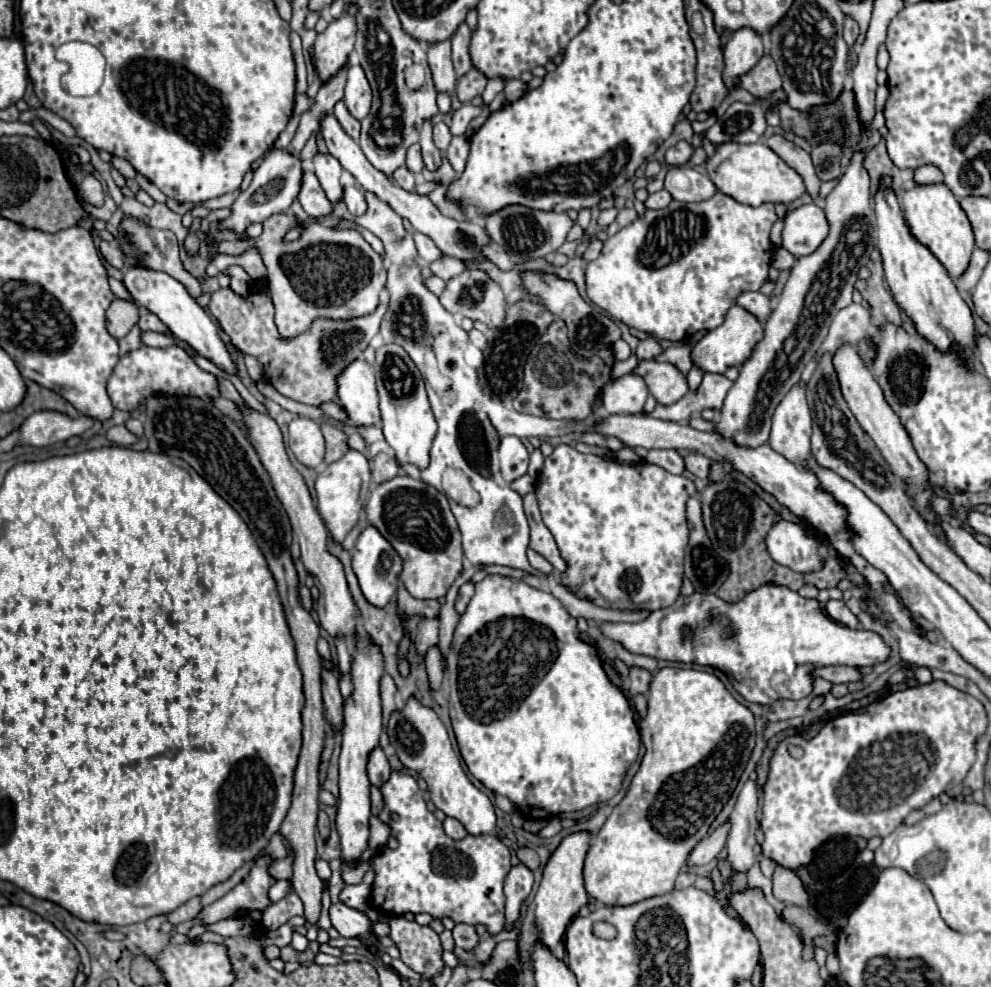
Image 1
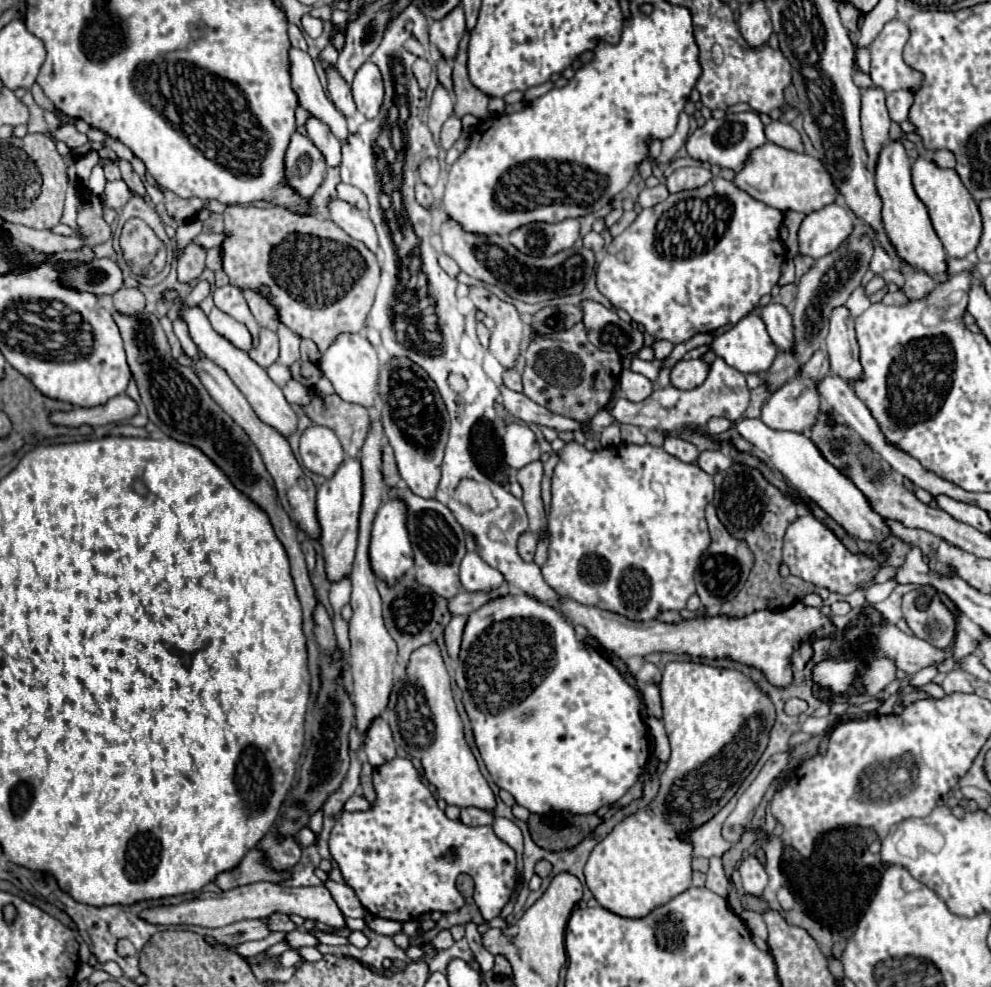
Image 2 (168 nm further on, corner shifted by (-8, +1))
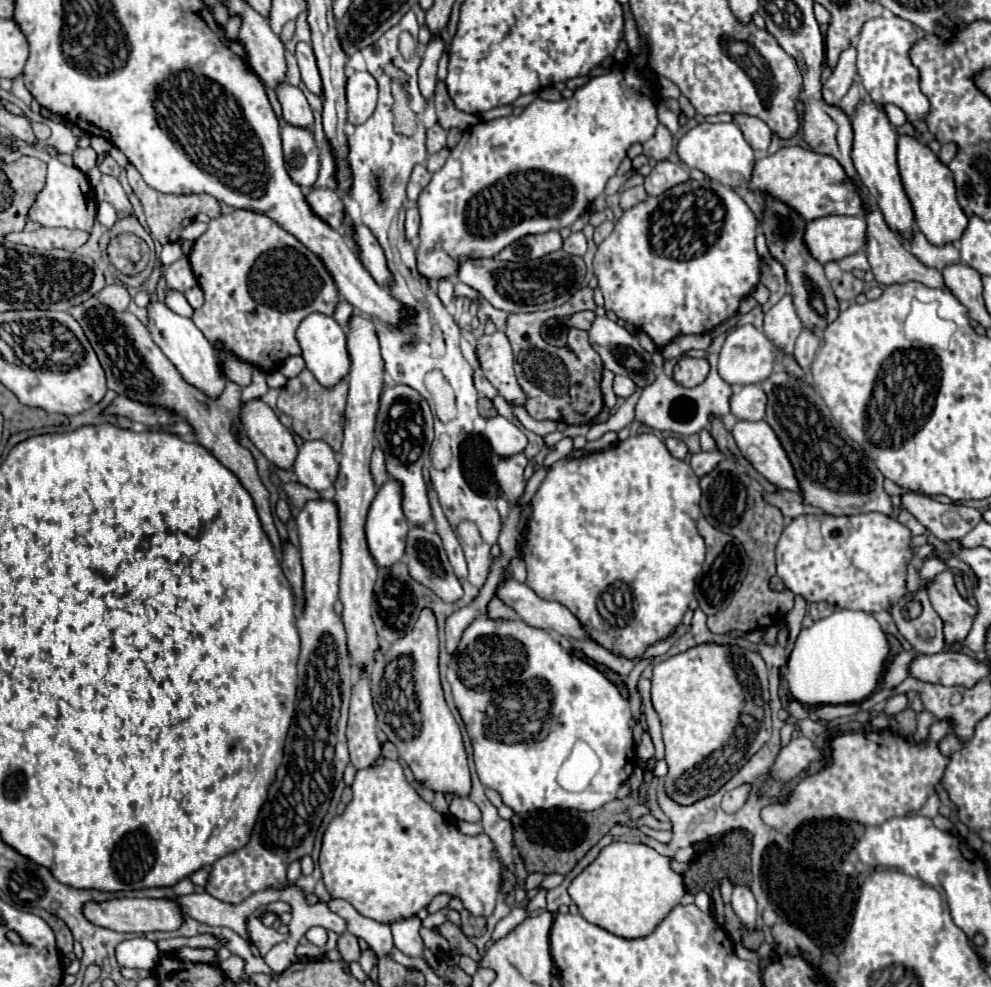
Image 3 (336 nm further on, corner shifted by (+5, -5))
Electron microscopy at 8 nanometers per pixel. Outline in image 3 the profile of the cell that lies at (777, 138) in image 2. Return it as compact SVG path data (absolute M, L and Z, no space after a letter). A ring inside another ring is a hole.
M736 114L734 116L736 124L740 126L746 142L754 148L754 150L768 150L770 142L772 142L772 130L768 128L766 122L762 122L760 118L752 118L752 116L742 116Z

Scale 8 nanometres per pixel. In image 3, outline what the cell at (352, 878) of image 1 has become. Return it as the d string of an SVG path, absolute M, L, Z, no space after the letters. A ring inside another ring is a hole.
M384 760L378 766L358 770L352 792L352 802L346 806L344 814L336 816L328 824L322 838L320 870L332 898L350 902L362 916L382 924L392 924L418 914L438 894L460 898L464 908L474 916L488 918L494 912L500 890L502 862L488 834L468 836L458 832L454 824L444 822L442 814L432 810L432 806L424 802L406 782L402 766L396 760Z

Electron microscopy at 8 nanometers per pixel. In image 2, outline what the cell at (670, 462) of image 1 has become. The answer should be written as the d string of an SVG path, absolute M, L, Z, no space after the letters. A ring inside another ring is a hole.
M667 436L667 438L665 438L663 448L665 448L669 454L677 456L679 460L683 460L683 462L695 462L695 460L697 460L697 456L699 456L697 446L695 446L695 444L691 444L691 442L687 442L687 440L683 440L683 438Z

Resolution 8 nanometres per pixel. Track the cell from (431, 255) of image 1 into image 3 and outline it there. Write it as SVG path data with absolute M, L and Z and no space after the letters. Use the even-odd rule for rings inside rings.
M440 278L438 284L436 284L436 290L438 290L438 298L448 304L452 300L452 280L450 278Z

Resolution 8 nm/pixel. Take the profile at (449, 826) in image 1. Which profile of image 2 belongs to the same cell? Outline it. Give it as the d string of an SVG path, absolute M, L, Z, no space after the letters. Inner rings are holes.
M475 806L461 810L461 822L467 826L481 826L481 824L493 824L493 814L489 810L479 810Z

